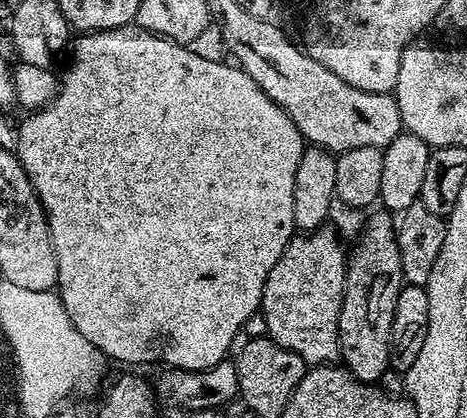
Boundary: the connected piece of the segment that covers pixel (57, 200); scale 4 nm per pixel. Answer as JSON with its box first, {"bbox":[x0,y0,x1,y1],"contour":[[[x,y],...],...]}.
{"bbox":[16,23,304,373],"contour":[[[134,23],[119,29],[82,33],[79,38],[79,41],[77,38],[73,42],[74,62],[71,63],[66,77],[64,73],[61,78],[57,95],[52,99],[52,103],[48,103],[43,109],[35,109],[26,115],[22,126],[18,129],[18,146],[16,146],[18,161],[24,167],[28,179],[36,191],[38,202],[42,204],[42,209],[46,212],[46,222],[52,235],[52,247],[56,251],[57,295],[64,303],[64,311],[68,311],[68,319],[72,319],[72,327],[76,327],[76,331],[80,331],[80,335],[84,335],[84,339],[88,339],[88,343],[92,343],[92,347],[100,350],[111,362],[123,361],[126,367],[138,367],[134,365],[146,365],[149,361],[163,361],[163,366],[171,369],[187,369],[189,372],[198,373],[215,368],[221,361],[227,360],[232,347],[232,339],[236,339],[236,335],[247,328],[245,325],[249,323],[250,316],[253,313],[255,316],[261,310],[262,292],[264,283],[268,279],[268,271],[272,271],[272,267],[276,267],[276,259],[280,259],[284,247],[290,238],[295,236],[292,191],[296,187],[296,167],[300,167],[304,148],[300,131],[296,127],[296,123],[292,123],[292,119],[288,119],[288,115],[284,115],[284,111],[280,107],[276,107],[276,103],[272,103],[272,99],[268,99],[268,95],[264,95],[264,91],[260,91],[260,87],[256,87],[253,79],[243,69],[238,68],[237,64],[226,61],[211,63],[209,59],[200,59],[200,55],[196,55],[189,47],[179,45],[176,41],[170,41],[167,37],[157,37],[154,33],[139,29]]]}

